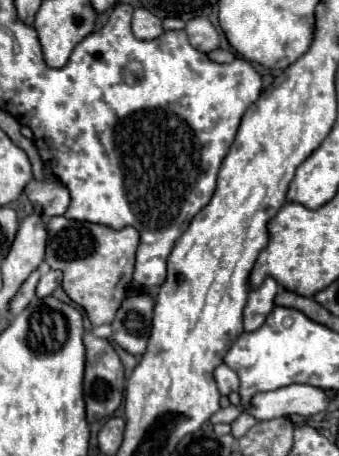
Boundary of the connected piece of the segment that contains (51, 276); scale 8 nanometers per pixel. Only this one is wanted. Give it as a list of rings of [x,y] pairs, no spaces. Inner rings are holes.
[[[45,270],[43,276],[41,276],[41,280],[39,280],[39,284],[37,284],[37,296],[39,298],[51,296],[57,290],[57,286],[61,284],[61,276],[63,274],[57,272],[57,270]]]

